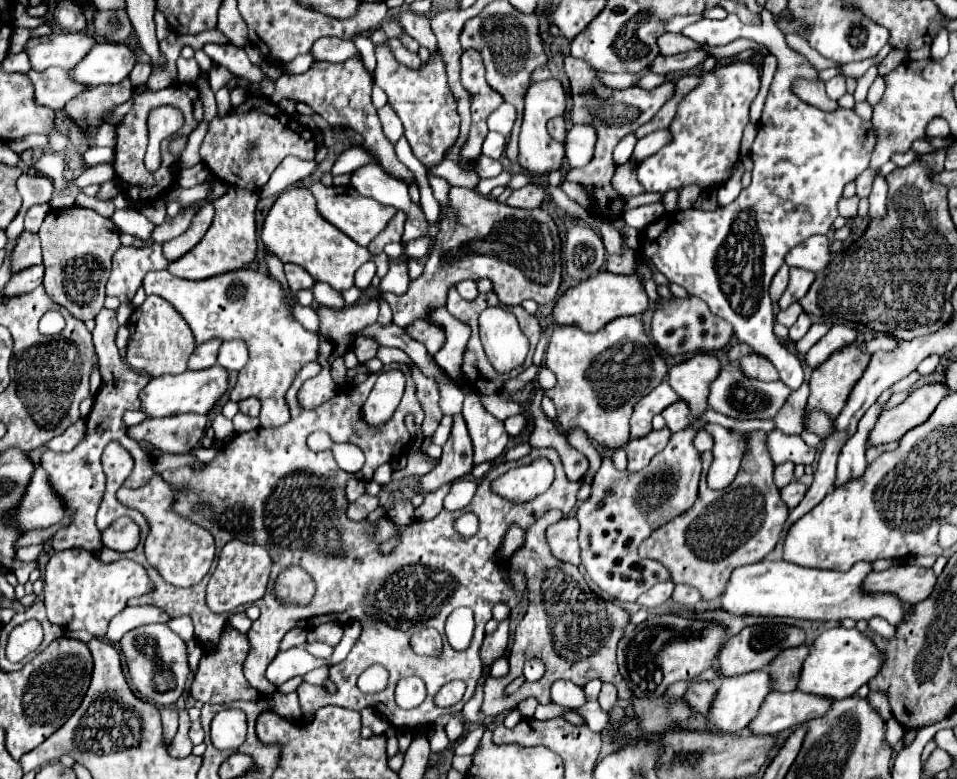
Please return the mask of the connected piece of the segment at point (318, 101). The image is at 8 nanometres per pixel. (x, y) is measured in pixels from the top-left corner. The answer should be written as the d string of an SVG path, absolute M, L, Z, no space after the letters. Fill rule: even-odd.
M355 55L343 63L319 61L303 75L283 75L281 79L275 81L275 95L271 97L271 101L279 103L283 95L293 97L297 101L307 103L315 113L319 113L325 121L329 121L329 125L347 127L347 129L361 133L363 141L365 141L365 149L383 167L383 171L387 171L395 179L401 179L407 185L413 185L415 183L413 171L409 171L397 159L397 155L391 155L391 143L383 135L381 123L377 117L377 109L371 103L371 89L373 89L373 77L365 69L361 55Z

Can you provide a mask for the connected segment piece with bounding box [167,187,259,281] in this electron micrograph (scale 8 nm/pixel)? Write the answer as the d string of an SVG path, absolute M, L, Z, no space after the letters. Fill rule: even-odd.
M231 187L223 197L213 201L215 217L205 233L205 237L181 259L169 263L167 271L181 279L209 279L215 275L223 275L235 269L243 269L249 263L253 263L257 255L257 223L255 223L255 207L257 207L259 195L255 191L247 189L235 189Z

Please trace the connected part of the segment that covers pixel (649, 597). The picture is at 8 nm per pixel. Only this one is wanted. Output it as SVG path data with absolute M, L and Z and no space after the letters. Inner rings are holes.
M665 581L665 583L657 583L653 589L645 591L643 595L639 595L637 603L641 605L641 609L653 609L653 607L659 607L661 603L669 601L671 593L673 593L673 581Z

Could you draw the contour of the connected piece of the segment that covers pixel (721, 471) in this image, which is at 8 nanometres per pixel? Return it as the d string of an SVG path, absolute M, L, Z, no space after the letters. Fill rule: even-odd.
M707 423L703 427L707 433L713 435L713 461L707 474L707 483L711 489L725 489L737 475L741 455L747 449L747 435L729 431L721 425Z

